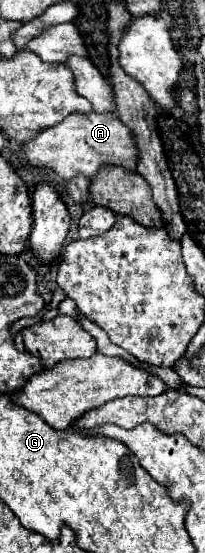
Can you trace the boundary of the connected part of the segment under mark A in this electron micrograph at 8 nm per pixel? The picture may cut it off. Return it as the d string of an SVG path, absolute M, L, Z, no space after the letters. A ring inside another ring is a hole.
M71 113L61 123L41 129L33 139L23 143L21 155L33 167L49 169L63 179L71 179L77 173L93 177L101 165L115 163L125 169L135 171L137 149L131 137L131 131L121 123L115 113Z

